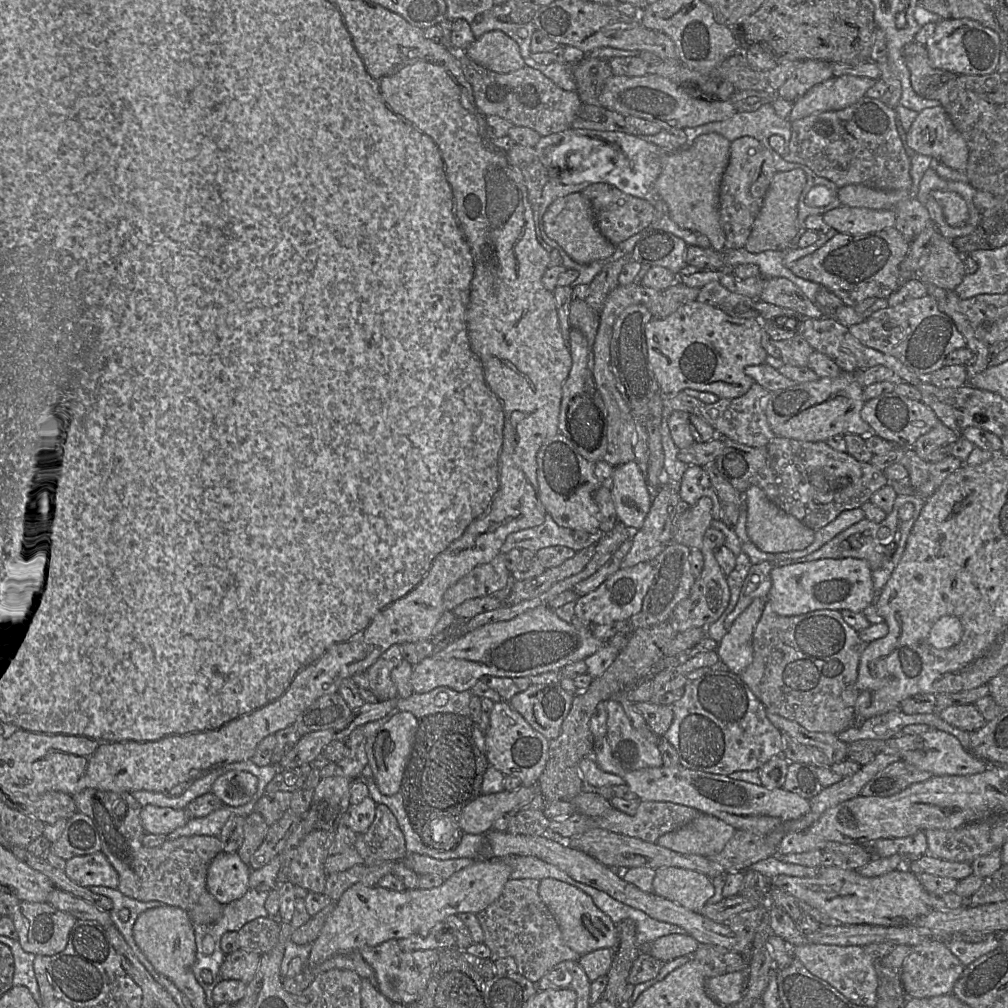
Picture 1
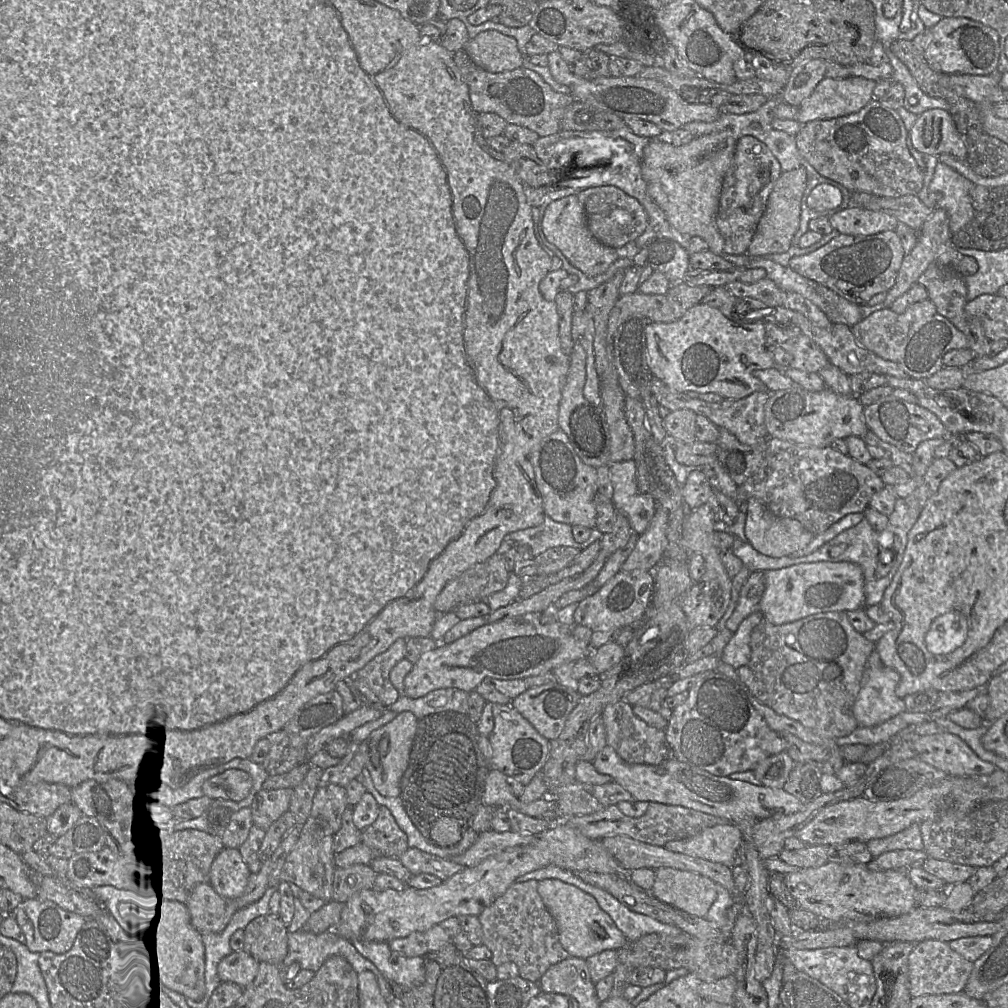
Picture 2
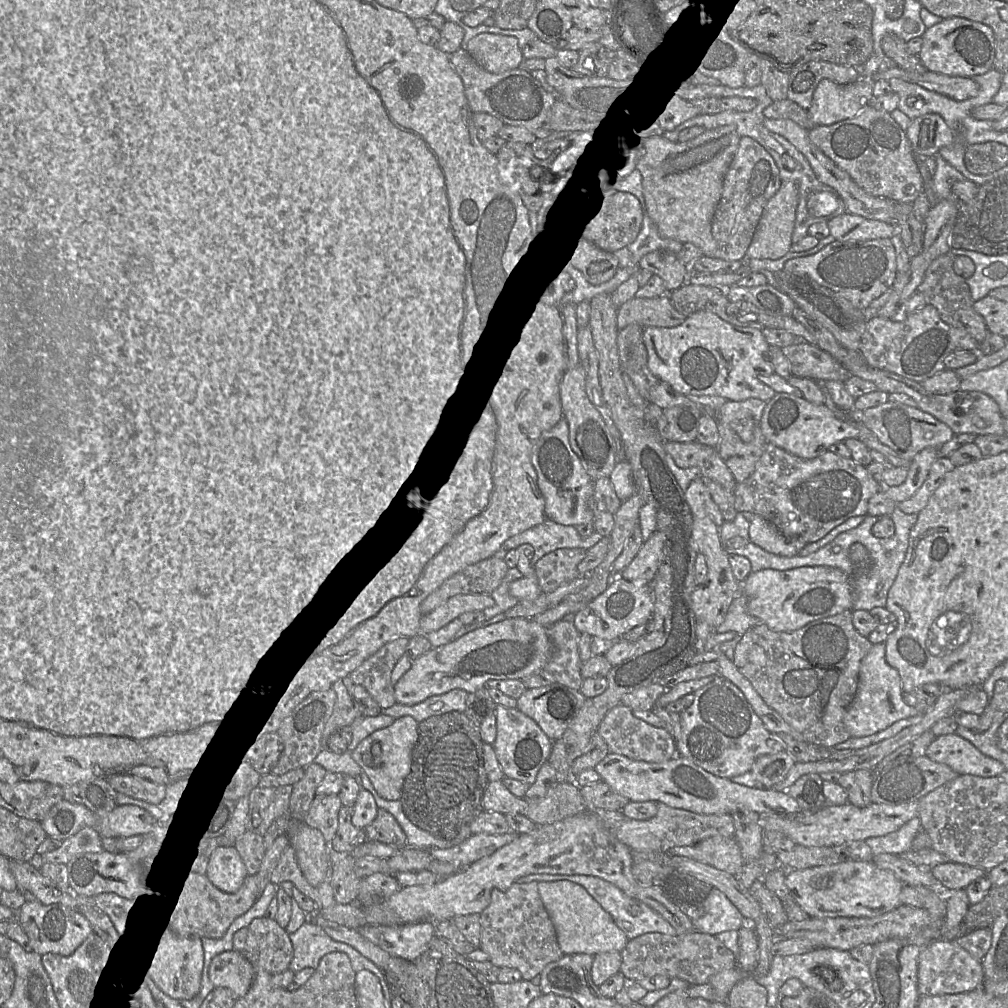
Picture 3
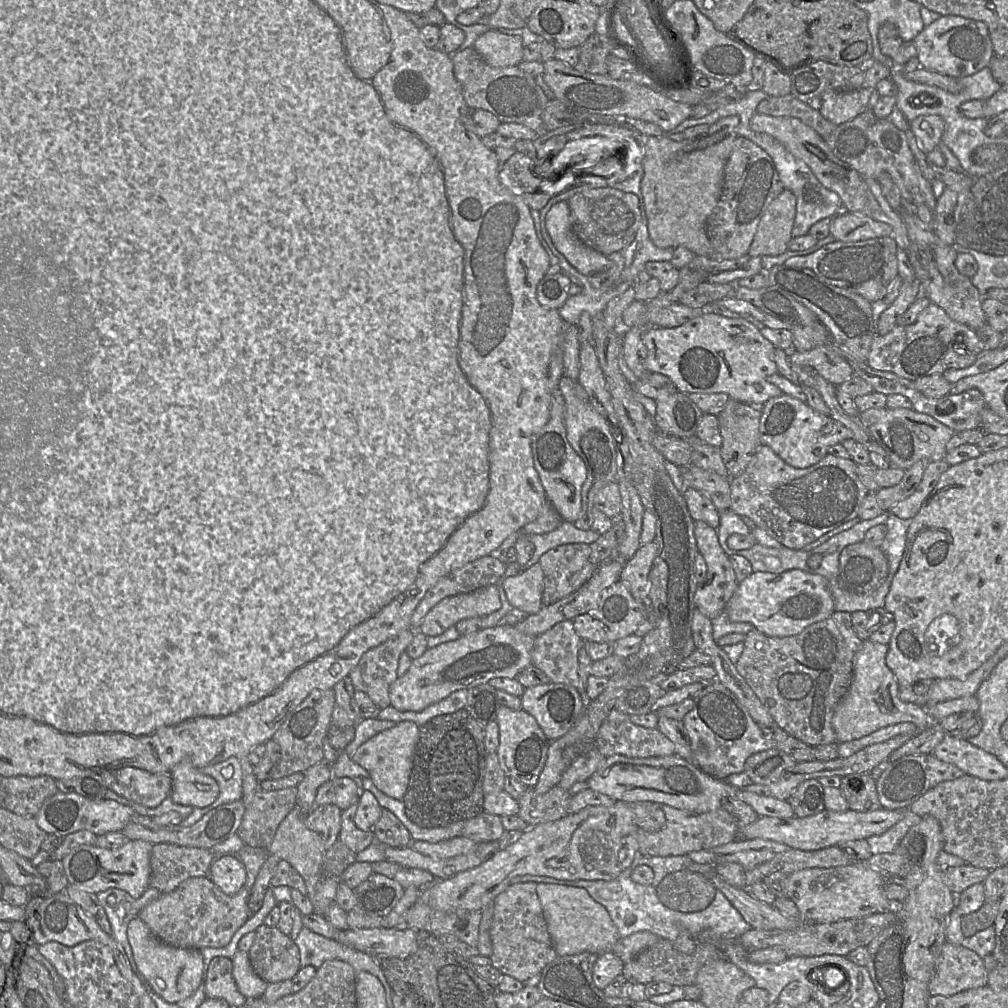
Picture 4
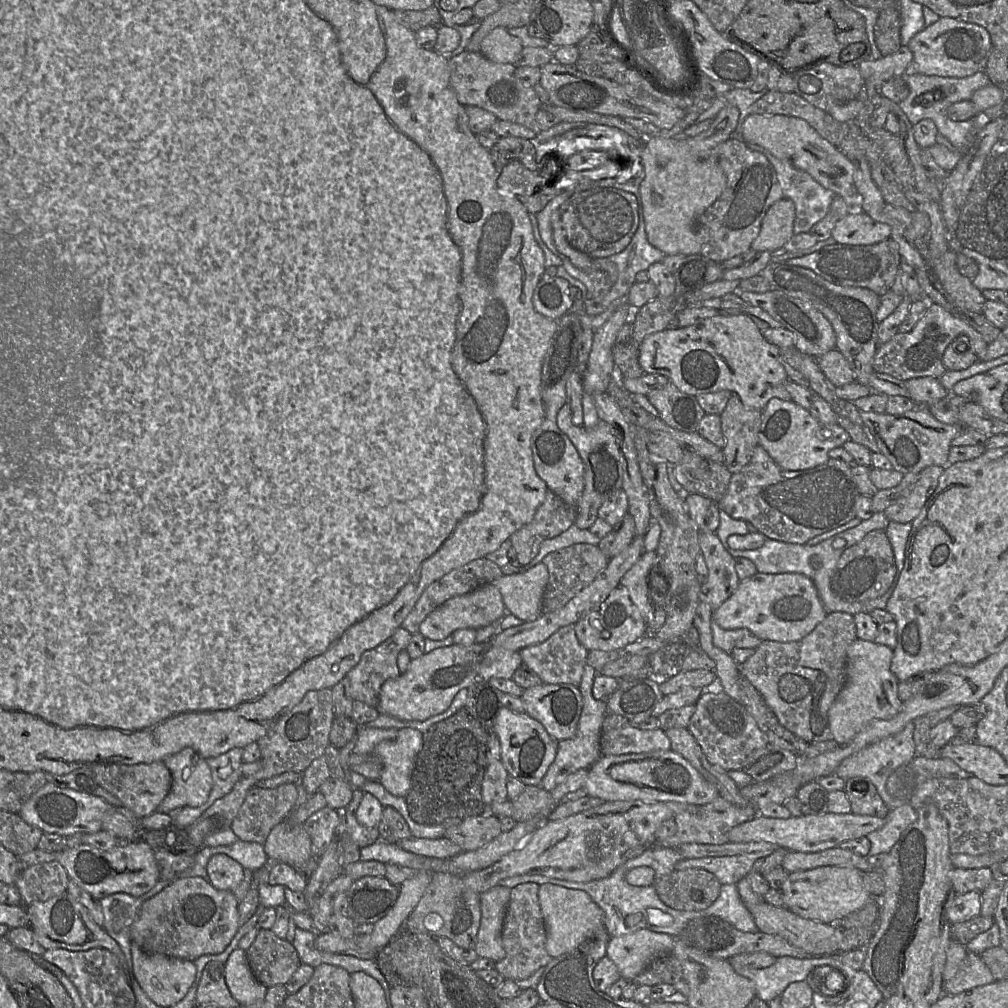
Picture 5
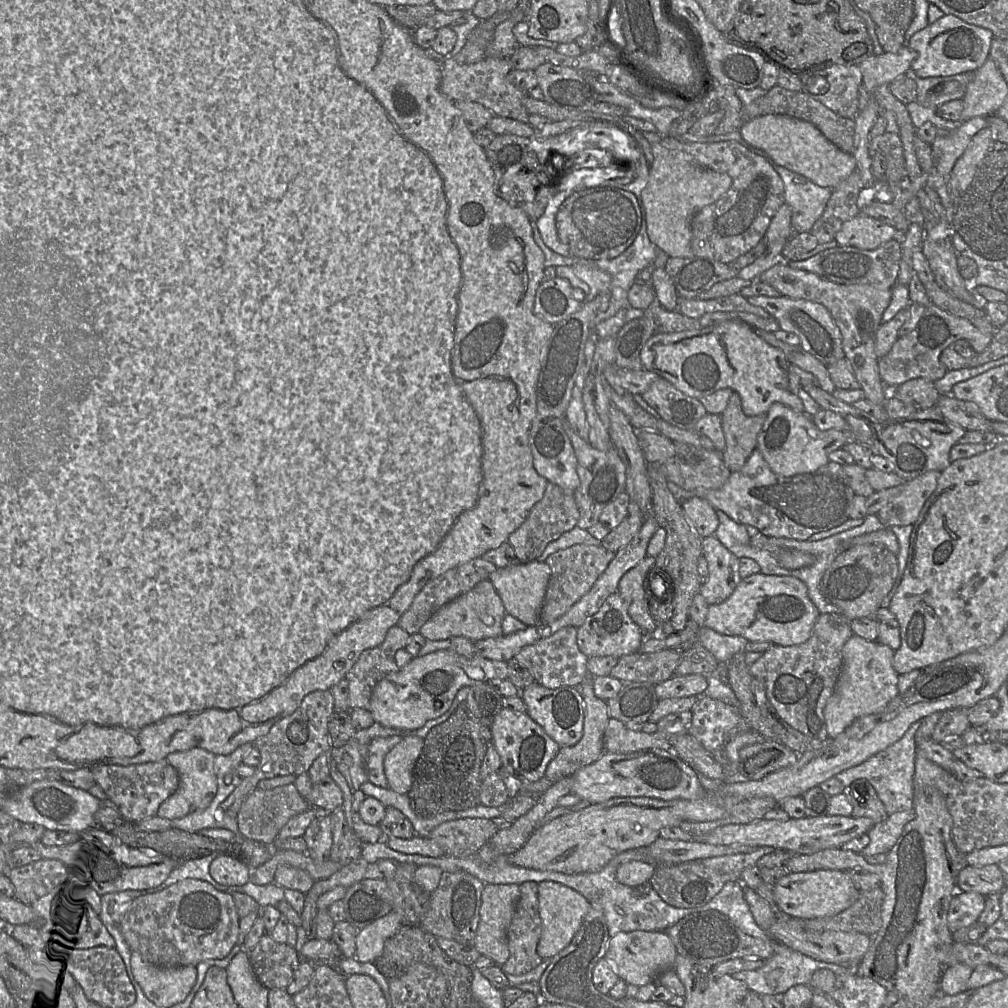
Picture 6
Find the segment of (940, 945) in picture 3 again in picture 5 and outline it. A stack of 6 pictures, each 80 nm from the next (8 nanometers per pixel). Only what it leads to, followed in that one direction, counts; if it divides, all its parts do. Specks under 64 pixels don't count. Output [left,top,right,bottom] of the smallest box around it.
[943,951,995,995]

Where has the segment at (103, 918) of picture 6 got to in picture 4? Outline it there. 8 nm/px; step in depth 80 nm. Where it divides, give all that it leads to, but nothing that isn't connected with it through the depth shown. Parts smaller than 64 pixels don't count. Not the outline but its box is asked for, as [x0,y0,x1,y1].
[96,887,161,974]

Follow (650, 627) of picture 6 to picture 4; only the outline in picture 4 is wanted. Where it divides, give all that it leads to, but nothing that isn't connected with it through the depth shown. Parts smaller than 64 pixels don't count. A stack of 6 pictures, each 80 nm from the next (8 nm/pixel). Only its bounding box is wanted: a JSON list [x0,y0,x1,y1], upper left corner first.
[620,541,657,607]

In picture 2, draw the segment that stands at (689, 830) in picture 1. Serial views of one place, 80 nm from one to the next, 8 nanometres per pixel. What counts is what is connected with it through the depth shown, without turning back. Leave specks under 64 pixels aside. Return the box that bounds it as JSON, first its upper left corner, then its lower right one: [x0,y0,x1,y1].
[665,823,742,868]

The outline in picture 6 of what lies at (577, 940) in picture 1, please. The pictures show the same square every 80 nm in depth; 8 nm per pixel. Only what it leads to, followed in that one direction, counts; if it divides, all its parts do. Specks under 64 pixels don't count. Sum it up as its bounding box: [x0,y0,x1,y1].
[537,881,590,959]

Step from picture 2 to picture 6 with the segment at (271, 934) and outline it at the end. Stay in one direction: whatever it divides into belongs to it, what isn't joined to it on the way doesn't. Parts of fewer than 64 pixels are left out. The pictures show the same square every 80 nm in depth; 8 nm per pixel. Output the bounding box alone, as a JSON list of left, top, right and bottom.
[248,933,301,989]

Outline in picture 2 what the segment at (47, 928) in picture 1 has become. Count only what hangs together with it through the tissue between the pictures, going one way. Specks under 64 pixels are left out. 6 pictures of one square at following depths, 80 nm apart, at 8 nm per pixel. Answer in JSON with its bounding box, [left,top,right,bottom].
[13,897,86,954]

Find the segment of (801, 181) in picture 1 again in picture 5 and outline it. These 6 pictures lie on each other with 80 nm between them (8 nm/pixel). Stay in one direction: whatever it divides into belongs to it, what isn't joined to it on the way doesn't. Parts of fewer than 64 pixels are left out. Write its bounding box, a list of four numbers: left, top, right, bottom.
[751,197,795,252]

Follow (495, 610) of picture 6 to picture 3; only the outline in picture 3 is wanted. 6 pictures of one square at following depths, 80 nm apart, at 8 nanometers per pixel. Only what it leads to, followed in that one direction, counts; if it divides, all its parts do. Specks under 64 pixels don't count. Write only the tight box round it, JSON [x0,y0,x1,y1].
[420,594,495,634]

